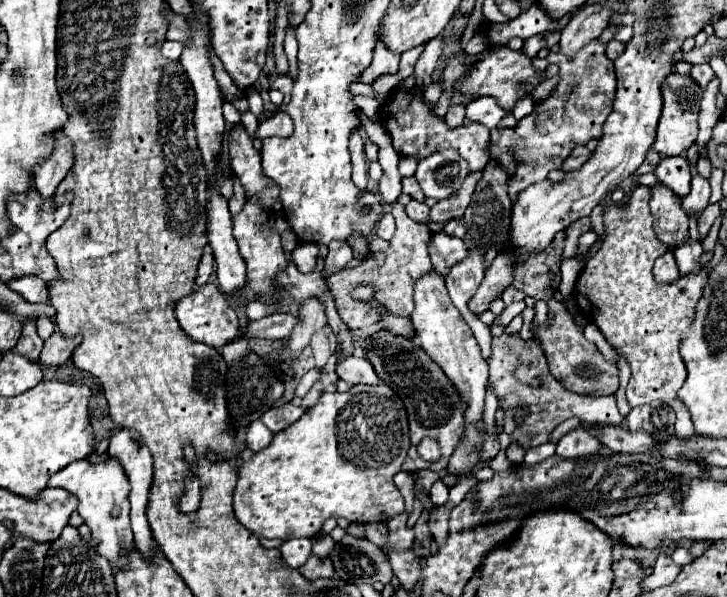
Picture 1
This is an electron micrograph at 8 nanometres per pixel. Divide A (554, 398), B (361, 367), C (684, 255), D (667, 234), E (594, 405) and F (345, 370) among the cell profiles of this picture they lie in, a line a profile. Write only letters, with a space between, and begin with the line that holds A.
A E
B F
C
D

